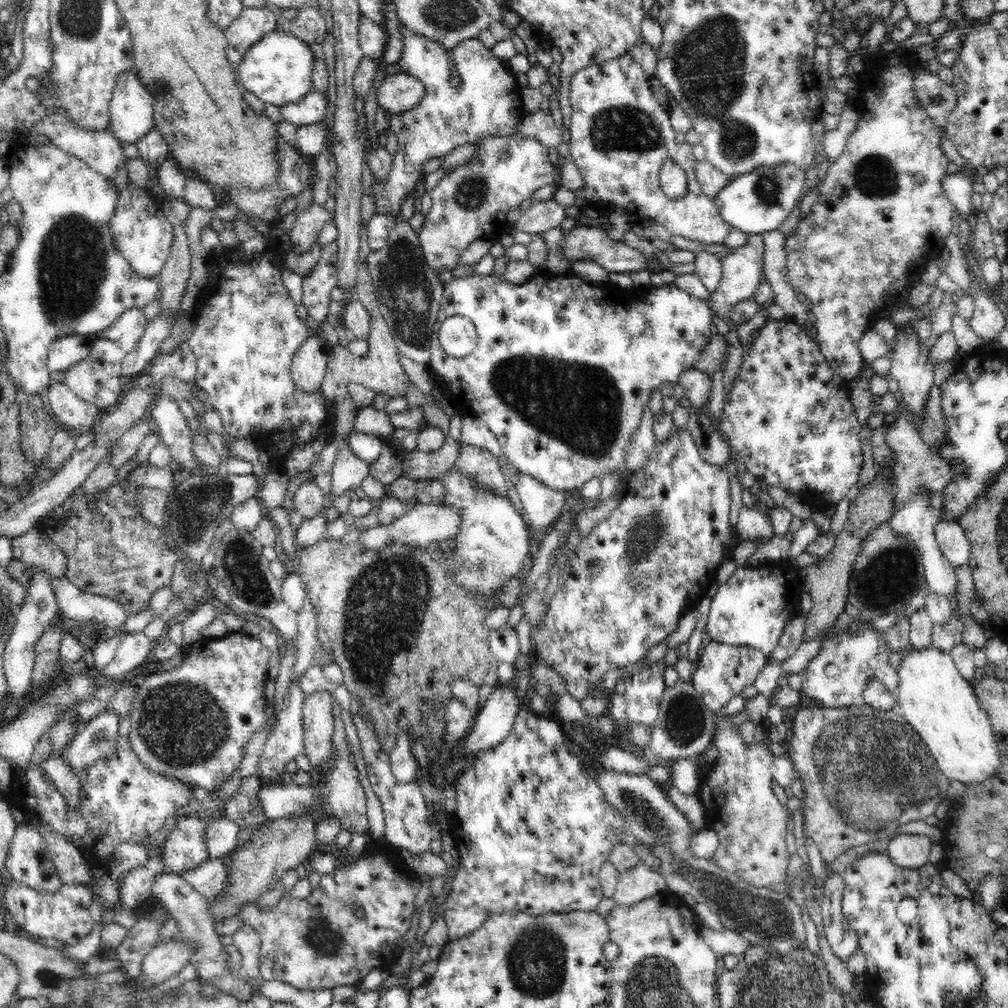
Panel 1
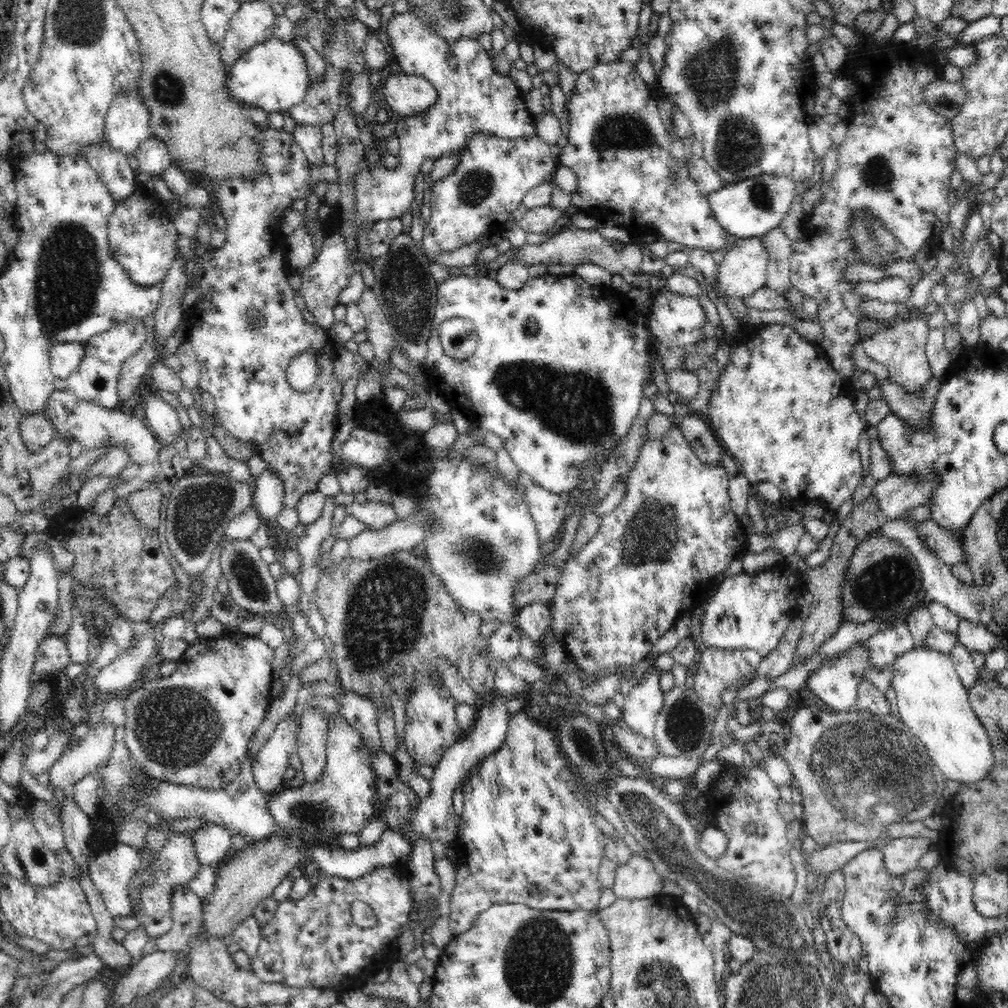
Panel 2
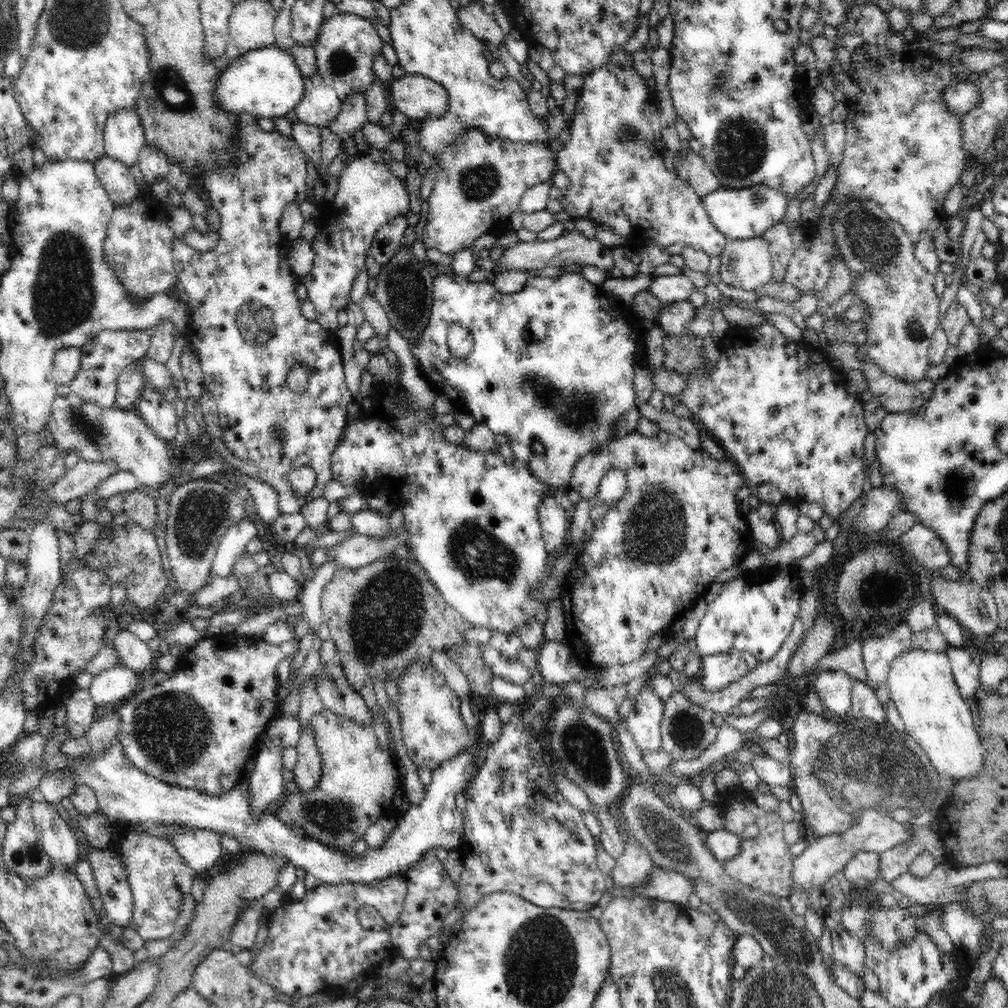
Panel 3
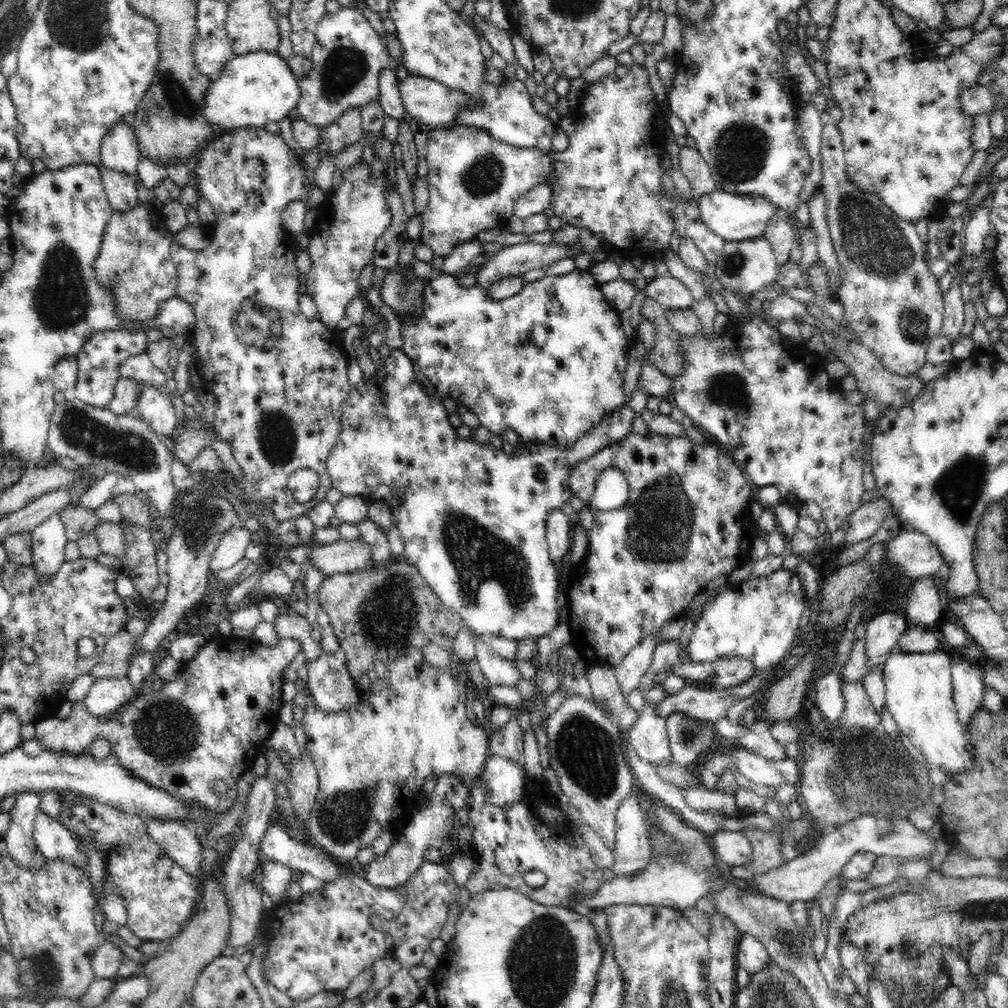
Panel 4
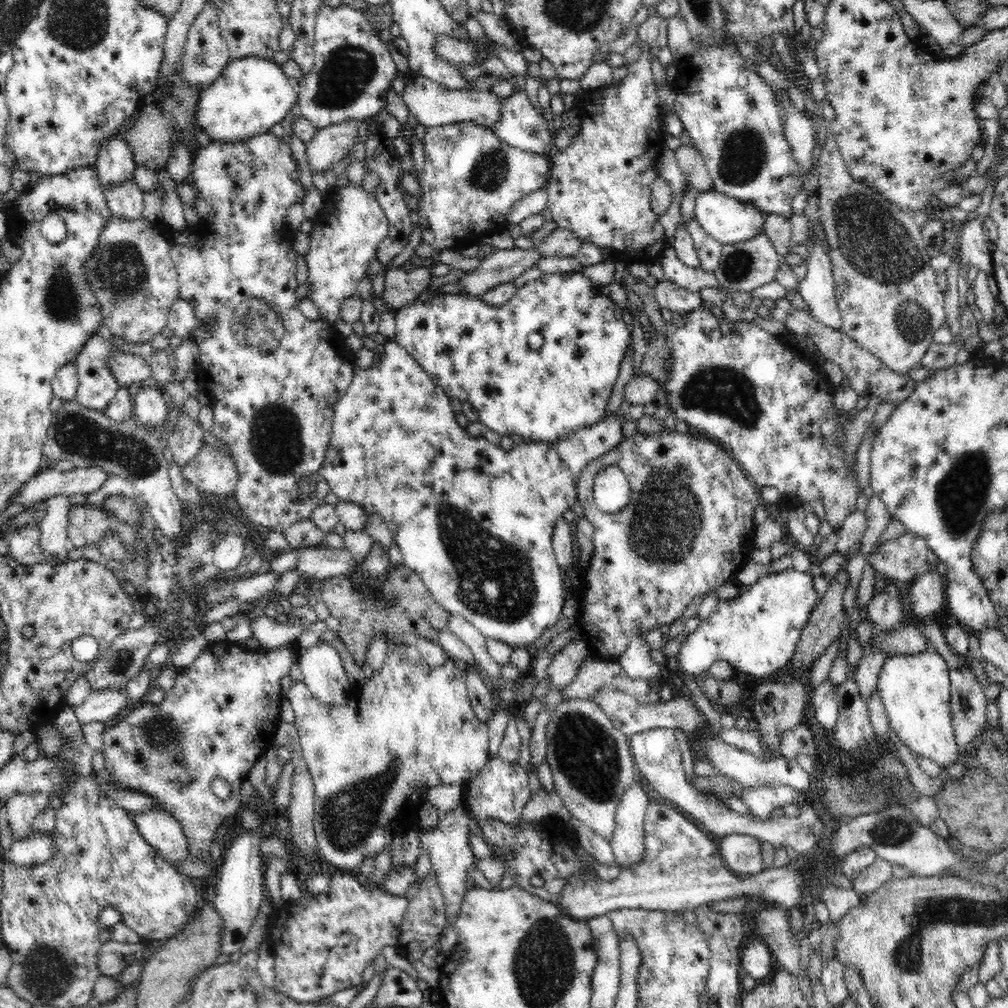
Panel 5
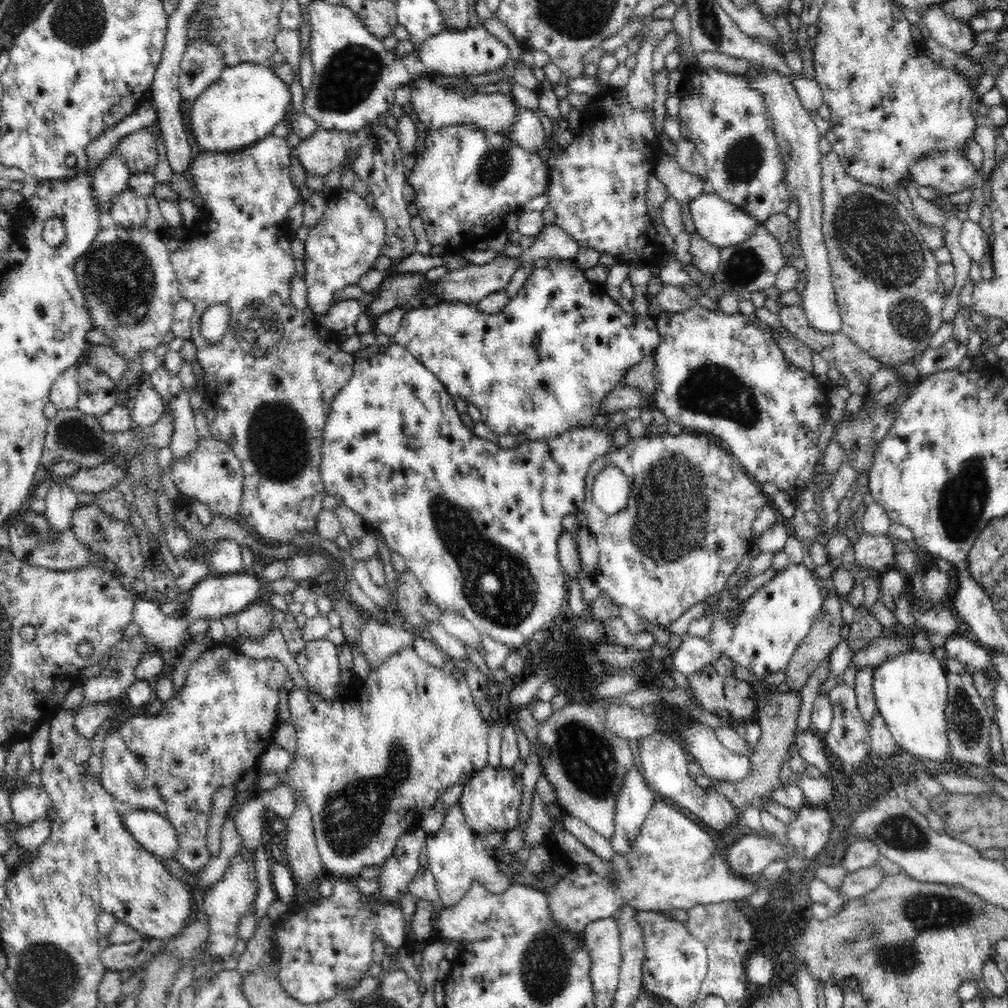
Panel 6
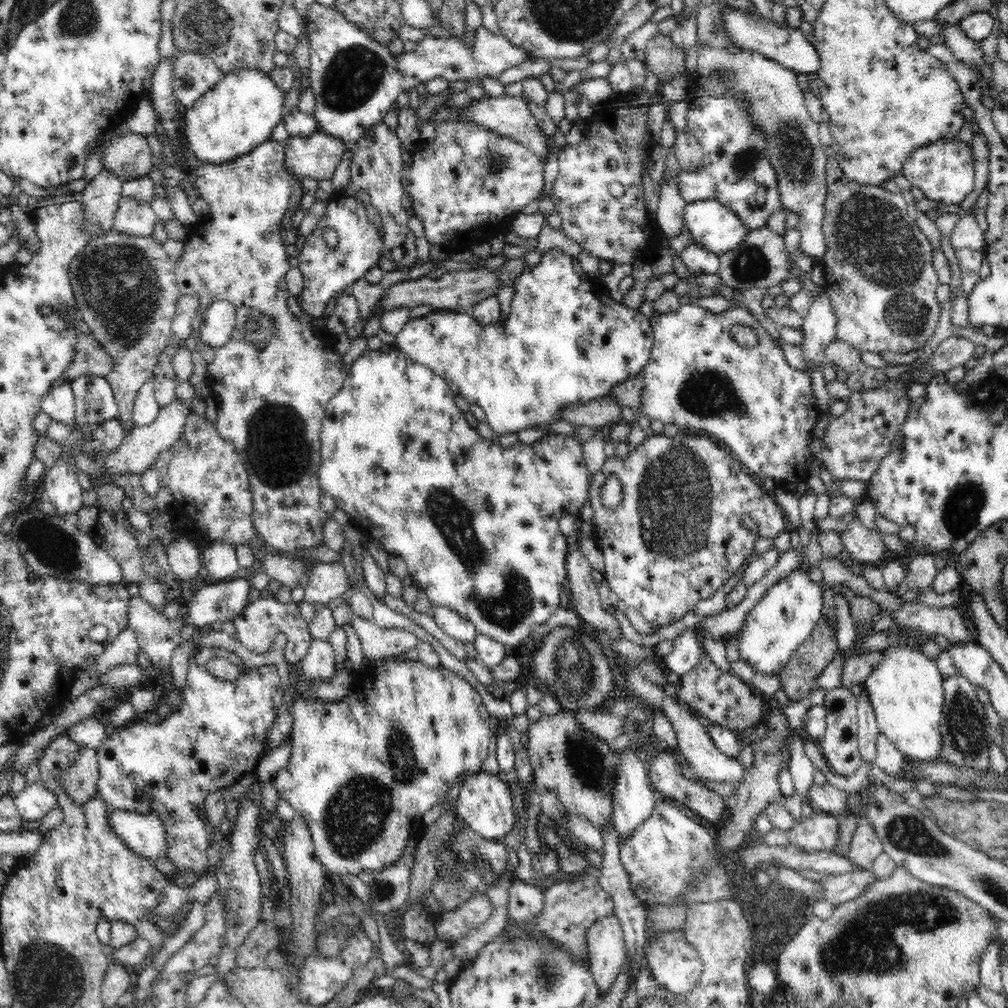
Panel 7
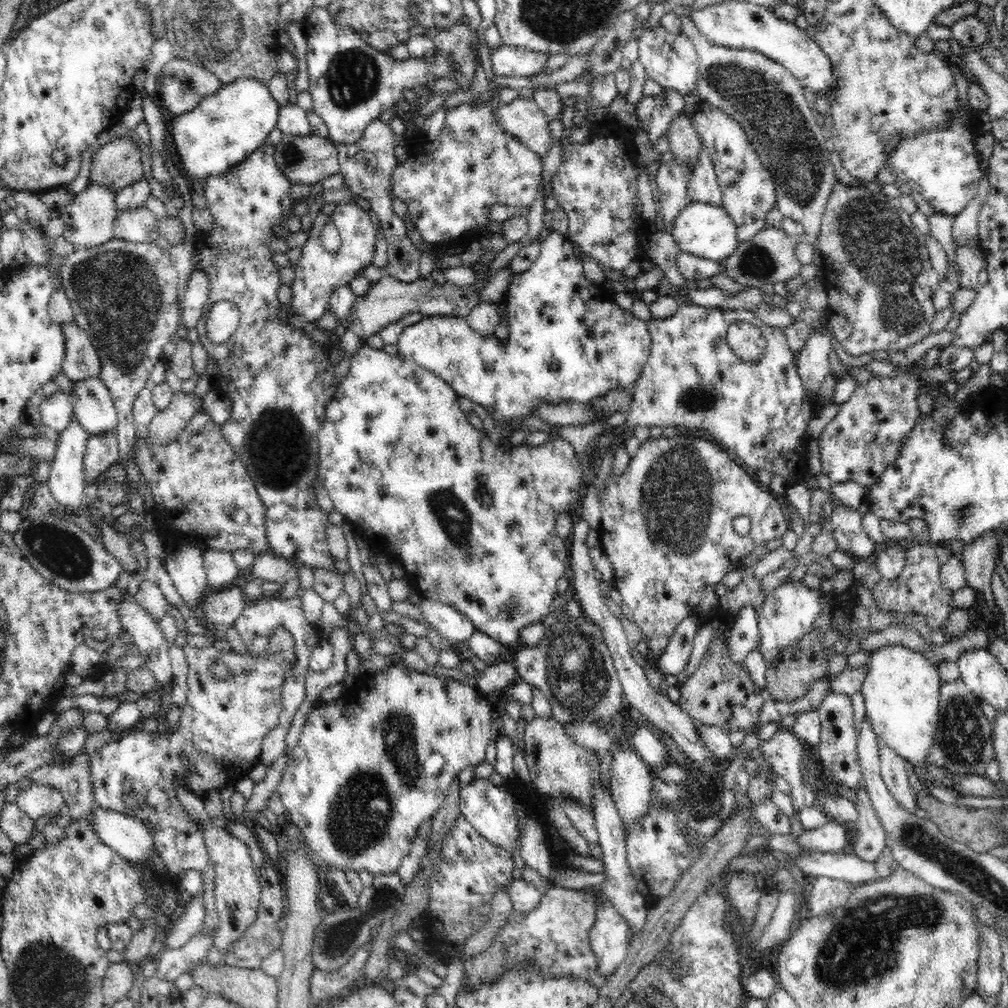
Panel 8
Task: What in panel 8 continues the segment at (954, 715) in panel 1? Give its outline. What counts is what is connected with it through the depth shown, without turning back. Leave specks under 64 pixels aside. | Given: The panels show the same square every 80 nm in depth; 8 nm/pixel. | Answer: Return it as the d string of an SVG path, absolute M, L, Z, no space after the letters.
M898 644L887 645L873 652L866 666L860 691L872 730L899 757L922 764L930 754L937 730L940 689L943 685L938 666L921 653Z

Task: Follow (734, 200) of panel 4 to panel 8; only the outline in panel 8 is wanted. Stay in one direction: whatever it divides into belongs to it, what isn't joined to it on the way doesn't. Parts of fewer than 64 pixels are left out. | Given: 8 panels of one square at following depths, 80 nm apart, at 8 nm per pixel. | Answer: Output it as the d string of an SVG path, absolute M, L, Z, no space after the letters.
M691 201L672 220L672 230L669 233L677 241L680 252L721 264L738 246L736 232L736 223L723 207Z

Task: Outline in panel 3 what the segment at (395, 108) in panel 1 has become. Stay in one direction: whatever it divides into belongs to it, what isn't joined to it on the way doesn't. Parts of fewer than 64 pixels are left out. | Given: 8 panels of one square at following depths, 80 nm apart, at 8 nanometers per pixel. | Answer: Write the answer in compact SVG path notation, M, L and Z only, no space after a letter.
M405 74L392 82L392 101L408 119L423 121L444 116L448 93L442 85L421 75Z

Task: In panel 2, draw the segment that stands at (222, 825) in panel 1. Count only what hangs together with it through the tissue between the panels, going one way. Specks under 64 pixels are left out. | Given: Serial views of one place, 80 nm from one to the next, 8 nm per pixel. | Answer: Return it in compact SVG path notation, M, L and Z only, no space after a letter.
M216 823L194 830L194 851L196 861L202 865L215 865L226 858L232 845L232 833Z

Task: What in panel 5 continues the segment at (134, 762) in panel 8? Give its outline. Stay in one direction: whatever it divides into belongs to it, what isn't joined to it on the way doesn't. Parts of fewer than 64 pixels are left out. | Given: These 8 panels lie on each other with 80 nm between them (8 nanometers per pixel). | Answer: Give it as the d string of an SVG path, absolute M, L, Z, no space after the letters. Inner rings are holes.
M227 639L209 644L192 665L177 673L174 686L165 692L159 704L142 702L117 724L104 729L104 771L110 781L154 798L160 809L176 817L188 837L188 860L210 860L210 844L216 828L222 825L223 819L232 818L240 811L240 783L272 745L280 721L283 696L280 680L289 676L290 668L297 663L298 649L289 643L275 651L252 652L244 644ZM215 778L224 778L232 787L228 799L222 801L212 792L210 784Z

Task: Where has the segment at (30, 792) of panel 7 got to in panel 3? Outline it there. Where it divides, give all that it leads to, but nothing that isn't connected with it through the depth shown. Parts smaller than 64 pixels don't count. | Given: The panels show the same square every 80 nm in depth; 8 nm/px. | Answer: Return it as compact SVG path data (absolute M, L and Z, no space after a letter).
M24 796L16 808L15 820L7 826L2 846L6 870L13 870L23 879L33 881L50 872L55 864L38 840L31 804L33 798Z

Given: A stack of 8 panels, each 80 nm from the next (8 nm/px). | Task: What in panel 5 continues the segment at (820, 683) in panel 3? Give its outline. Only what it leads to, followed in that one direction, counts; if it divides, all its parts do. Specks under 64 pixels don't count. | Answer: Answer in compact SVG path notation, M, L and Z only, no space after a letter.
M826 679L810 694L812 709L818 722L825 729L832 729L840 714L840 705L836 696L837 687Z

